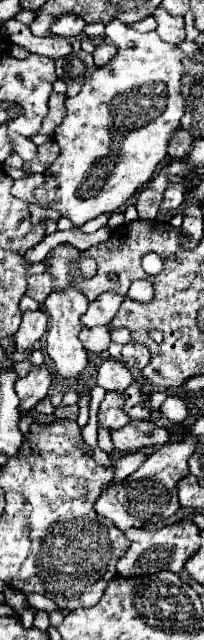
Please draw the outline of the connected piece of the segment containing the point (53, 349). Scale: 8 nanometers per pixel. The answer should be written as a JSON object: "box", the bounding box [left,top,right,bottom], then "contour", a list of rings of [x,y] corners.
{"box":[45,288,87,378],"contour":[[[67,288],[65,292],[49,294],[45,300],[45,308],[51,316],[51,328],[47,334],[47,352],[53,358],[57,372],[63,378],[79,378],[87,366],[87,350],[83,350],[83,346],[79,342],[79,332],[81,332],[79,318],[87,310],[87,300],[77,288]]]}

